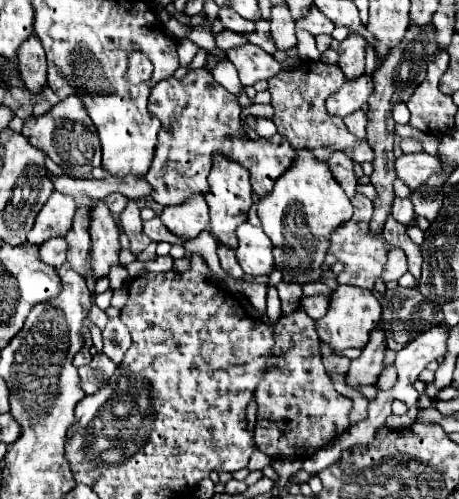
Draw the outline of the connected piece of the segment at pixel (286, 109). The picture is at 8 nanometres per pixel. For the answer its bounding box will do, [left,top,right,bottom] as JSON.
[269,62,373,162]

